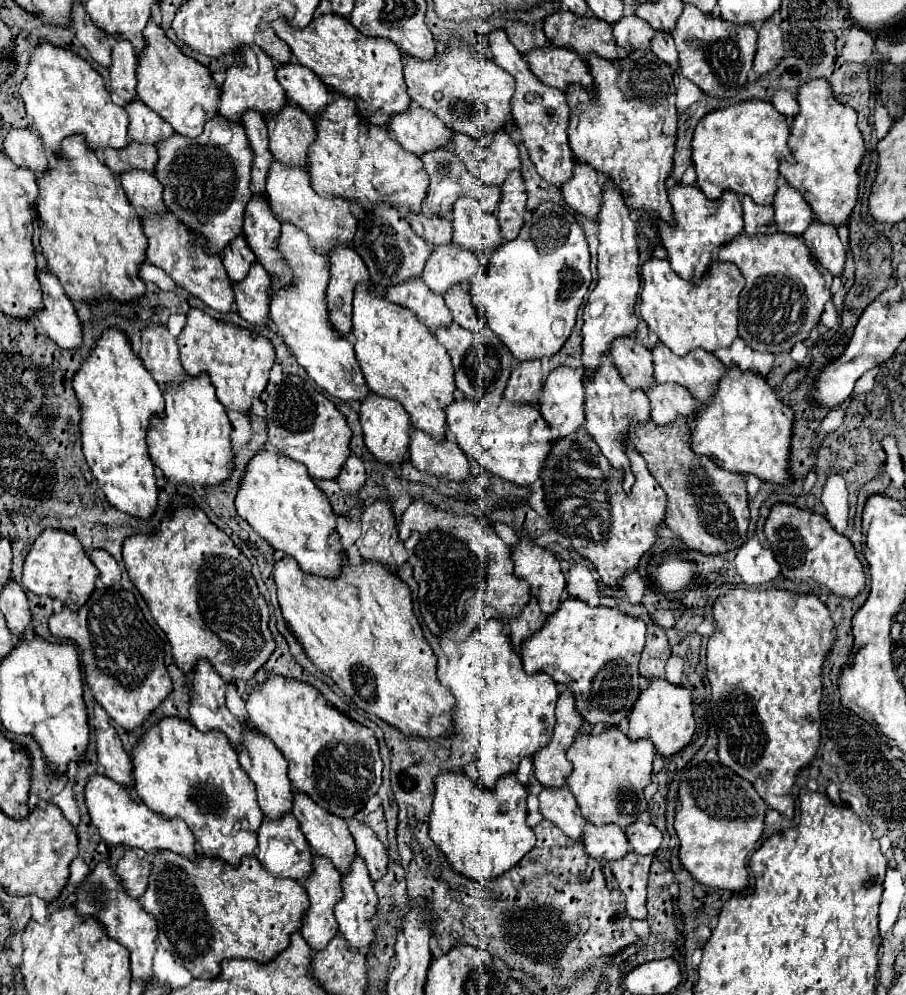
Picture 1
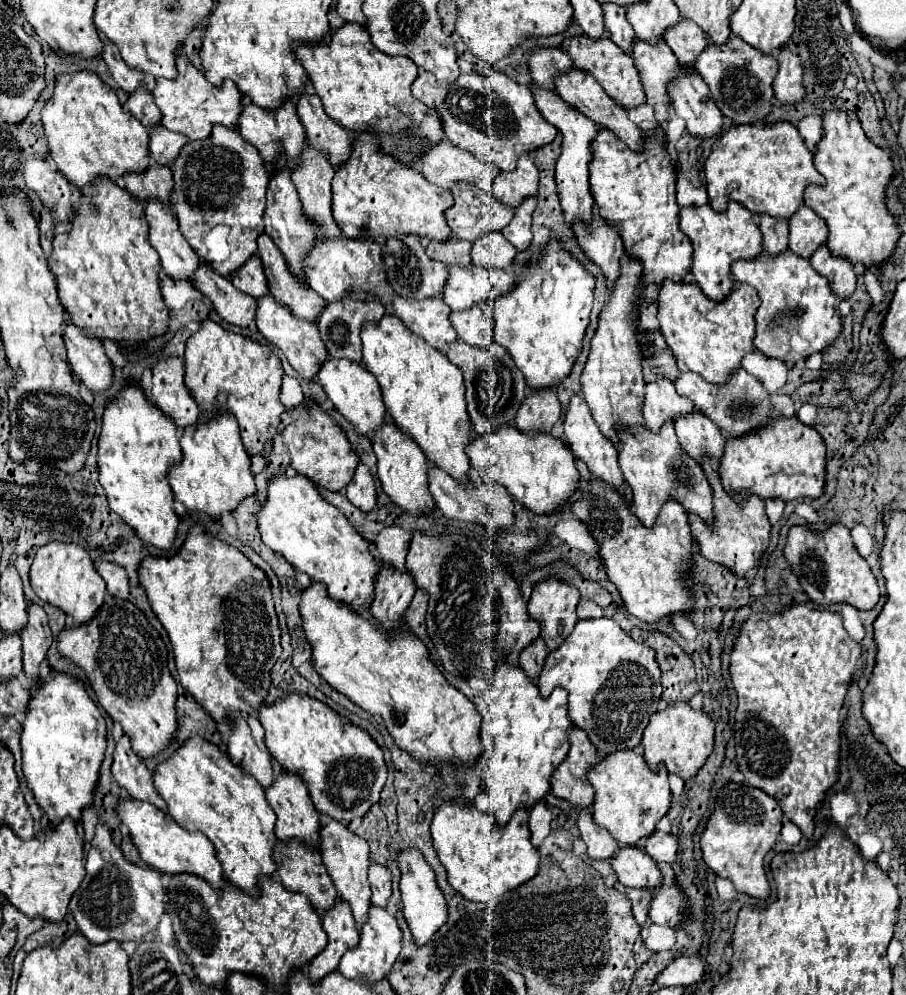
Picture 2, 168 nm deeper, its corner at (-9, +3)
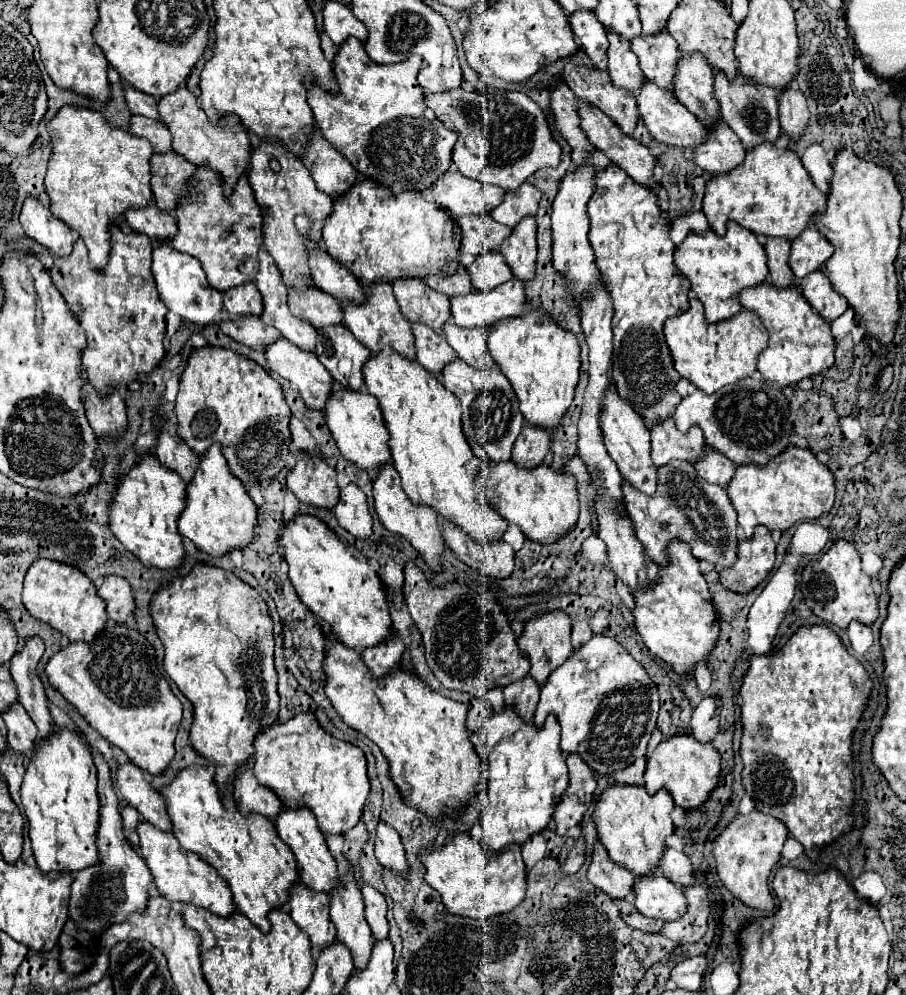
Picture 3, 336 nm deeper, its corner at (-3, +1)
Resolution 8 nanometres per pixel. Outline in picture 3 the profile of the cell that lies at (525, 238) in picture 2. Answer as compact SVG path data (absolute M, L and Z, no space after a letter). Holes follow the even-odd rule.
M526 218L512 230L510 238L502 242L500 254L510 266L514 278L526 282L536 274L536 220Z

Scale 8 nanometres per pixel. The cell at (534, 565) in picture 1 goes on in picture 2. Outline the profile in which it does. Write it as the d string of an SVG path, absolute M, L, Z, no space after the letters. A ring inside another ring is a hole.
M550 576L532 588L528 612L536 620L540 620L540 628L548 650L560 646L560 642L564 642L564 638L572 632L572 626L578 620L578 600L580 592L576 592L576 586L556 576Z

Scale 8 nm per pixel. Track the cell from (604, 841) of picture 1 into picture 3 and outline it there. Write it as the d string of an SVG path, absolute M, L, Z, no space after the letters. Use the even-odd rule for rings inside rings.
M646 876L646 880L638 880L634 904L640 914L664 922L678 920L688 910L684 892L664 876Z

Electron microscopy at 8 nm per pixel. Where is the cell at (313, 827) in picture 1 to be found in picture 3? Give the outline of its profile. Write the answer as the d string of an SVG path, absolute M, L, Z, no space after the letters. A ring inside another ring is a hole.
M350 868L340 878L340 882L342 888L332 892L330 896L330 920L338 930L336 938L342 940L342 944L346 944L346 948L352 952L354 972L360 972L370 960L370 950L374 942L370 936L370 926L362 916L364 900L358 884L352 878Z

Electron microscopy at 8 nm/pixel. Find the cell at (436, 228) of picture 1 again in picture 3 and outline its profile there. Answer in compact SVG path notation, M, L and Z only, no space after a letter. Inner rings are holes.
M460 266L454 276L446 276L446 278L442 278L442 276L426 276L424 282L428 284L428 288L432 288L436 292L442 292L448 298L454 298L454 296L462 296L462 294L470 294L472 292L470 276L464 270L464 266Z

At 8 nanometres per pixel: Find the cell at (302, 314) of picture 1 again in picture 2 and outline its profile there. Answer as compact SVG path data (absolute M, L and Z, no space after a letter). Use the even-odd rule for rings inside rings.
M328 356L320 364L318 382L326 390L330 402L334 404L334 408L338 408L338 412L342 416L346 416L360 434L370 434L372 430L376 430L384 422L386 406L382 402L380 384L360 362L350 362L350 360L344 360L344 358Z

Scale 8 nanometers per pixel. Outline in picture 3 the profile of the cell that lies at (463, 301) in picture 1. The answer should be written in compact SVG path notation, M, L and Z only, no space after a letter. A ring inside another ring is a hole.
M446 324L444 336L446 336L446 342L458 354L458 358L464 360L466 364L470 364L472 368L490 370L496 366L490 356L490 350L488 350L486 332L482 332L478 328L466 330L466 328L458 328L456 324Z

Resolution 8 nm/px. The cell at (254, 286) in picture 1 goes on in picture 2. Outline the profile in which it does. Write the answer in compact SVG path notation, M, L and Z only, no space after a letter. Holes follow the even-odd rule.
M264 294L256 300L258 308L256 308L256 326L258 330L264 334L266 340L270 340L272 344L276 344L288 358L288 362L292 364L292 368L304 378L304 380L312 380L318 374L320 362L326 358L326 348L324 342L320 338L318 326L316 322L308 322L298 318L296 314L292 314L292 310L280 302L276 302L276 298L272 294Z

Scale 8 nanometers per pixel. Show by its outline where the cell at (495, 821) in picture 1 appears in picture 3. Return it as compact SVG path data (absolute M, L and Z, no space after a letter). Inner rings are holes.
M456 834L444 846L434 846L430 852L422 852L420 858L426 866L424 880L440 894L448 914L488 920L510 912L524 898L526 868L518 846L510 846L506 852L488 854L482 844L470 838L470 834Z

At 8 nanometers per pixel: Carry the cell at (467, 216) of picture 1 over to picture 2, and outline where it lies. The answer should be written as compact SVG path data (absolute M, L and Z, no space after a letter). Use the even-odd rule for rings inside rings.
M486 232L472 246L472 262L490 268L508 268L516 256L516 248L502 232Z

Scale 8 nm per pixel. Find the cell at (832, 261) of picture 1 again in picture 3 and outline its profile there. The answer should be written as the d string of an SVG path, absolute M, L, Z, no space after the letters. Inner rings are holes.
M812 272L806 276L806 280L800 280L800 292L826 322L836 320L848 308L846 300L842 300L842 296L830 288L830 280L826 280L824 272Z

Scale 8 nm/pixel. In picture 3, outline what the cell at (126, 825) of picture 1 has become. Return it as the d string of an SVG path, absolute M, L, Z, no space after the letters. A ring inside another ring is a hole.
M140 822L138 836L140 836L142 858L144 858L146 866L150 868L150 872L154 876L154 884L156 884L158 892L166 900L170 900L170 902L184 902L184 904L196 904L200 908L210 910L216 916L230 916L230 914L234 914L236 908L234 908L232 892L230 892L226 880L222 880L206 862L198 860L198 856L194 856L194 852L186 852L178 844L174 834L162 832L162 830L154 828L148 822Z

